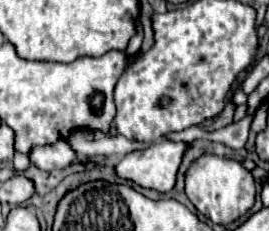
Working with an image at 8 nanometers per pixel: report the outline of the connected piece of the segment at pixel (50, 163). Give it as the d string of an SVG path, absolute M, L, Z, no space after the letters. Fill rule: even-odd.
M65 139L55 141L53 145L43 145L43 147L33 147L33 153L29 153L29 163L53 171L53 169L65 169L77 161L75 151L69 147Z

